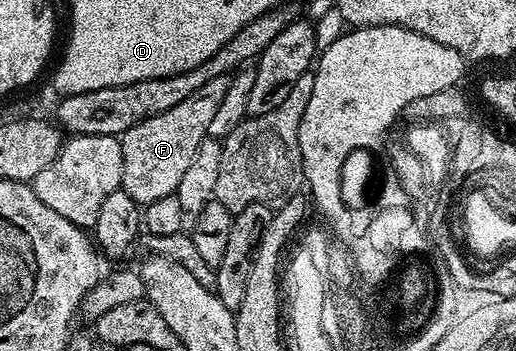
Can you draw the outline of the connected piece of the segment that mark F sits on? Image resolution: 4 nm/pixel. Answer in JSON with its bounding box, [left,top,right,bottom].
[120,77,229,204]

